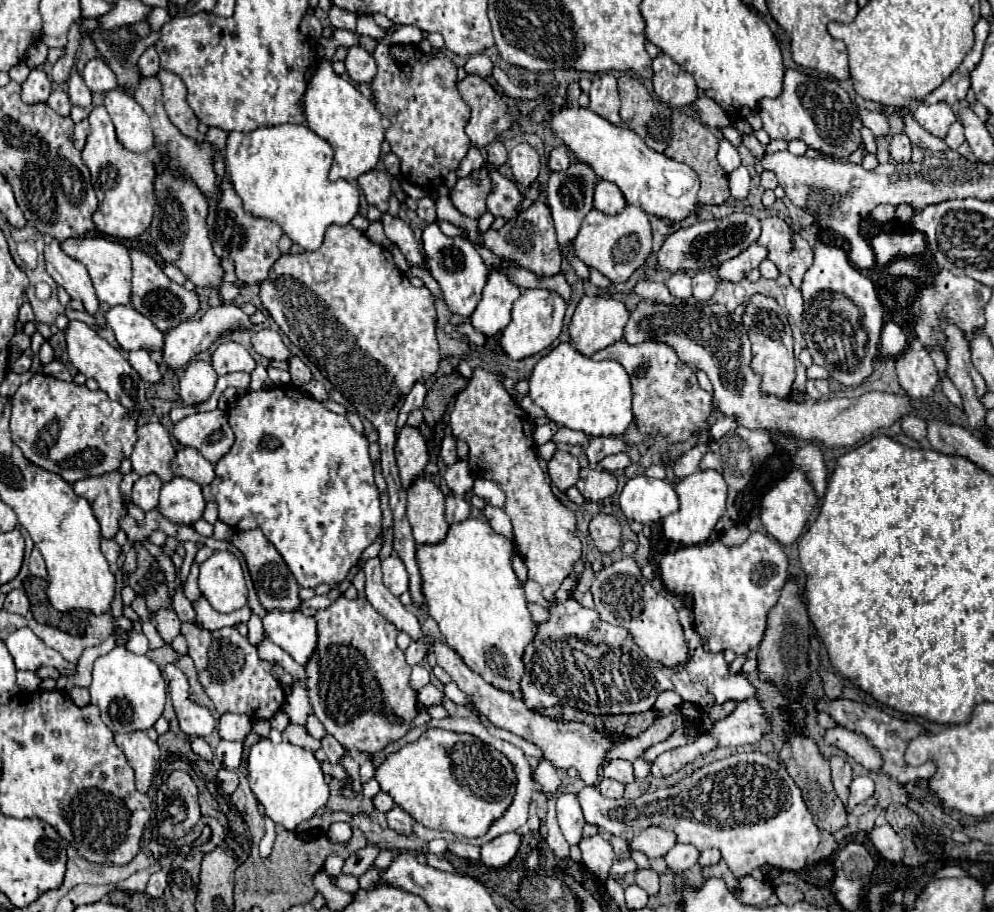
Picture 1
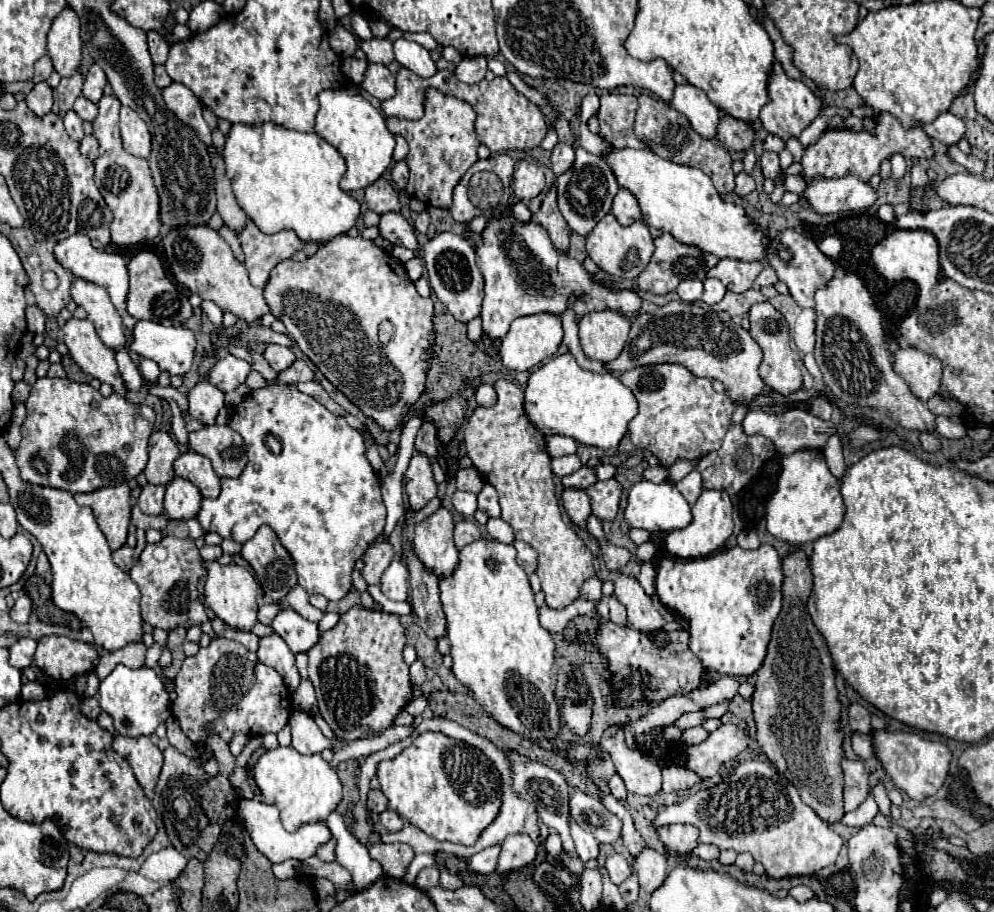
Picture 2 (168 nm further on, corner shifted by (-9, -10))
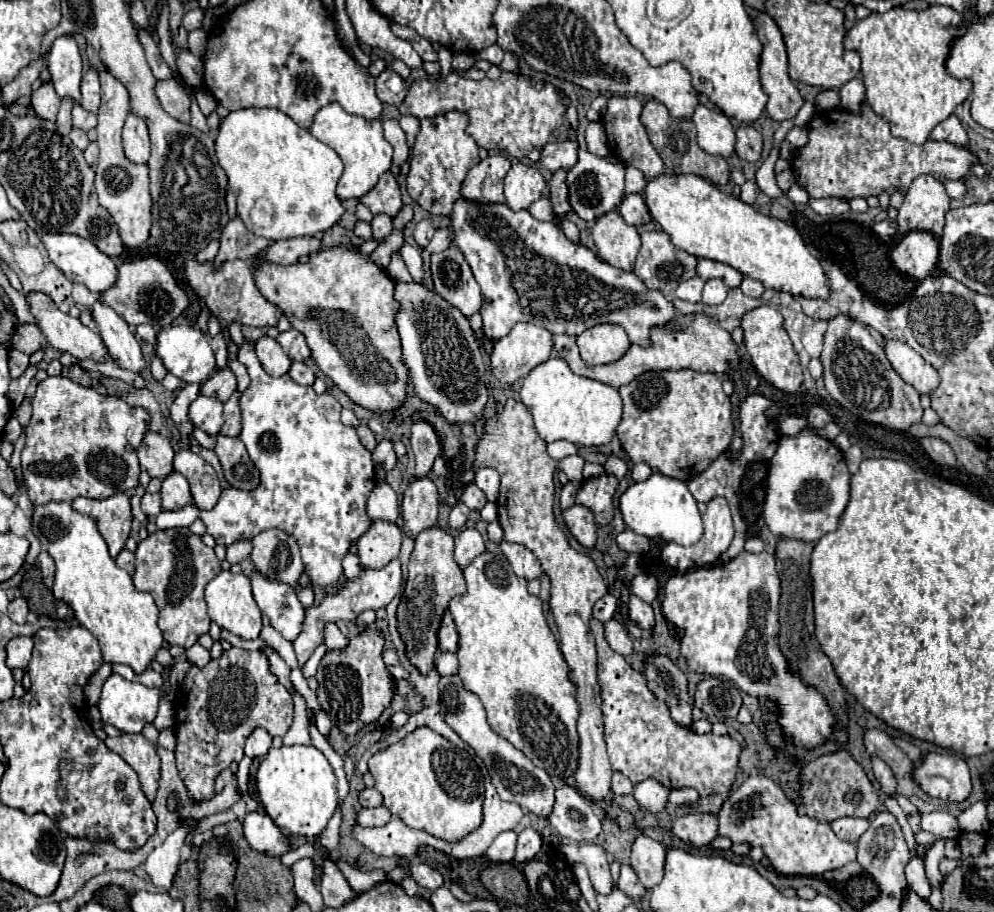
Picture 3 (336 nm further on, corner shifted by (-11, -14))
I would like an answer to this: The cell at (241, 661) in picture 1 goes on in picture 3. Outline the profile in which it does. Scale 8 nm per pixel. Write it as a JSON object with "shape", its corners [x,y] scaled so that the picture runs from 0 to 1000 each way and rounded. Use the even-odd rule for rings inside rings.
{"shape":[[[238,709],[226,714],[220,723],[212,723],[206,731],[194,729],[176,760],[174,775],[178,782],[178,802],[180,802],[176,819],[178,845],[190,867],[190,874],[196,878],[208,878],[216,872],[216,852],[224,843],[228,843],[232,834],[242,834],[244,815],[259,795],[267,797],[273,806],[287,806],[295,793],[293,760],[271,736],[269,718],[265,714],[248,714]]]}

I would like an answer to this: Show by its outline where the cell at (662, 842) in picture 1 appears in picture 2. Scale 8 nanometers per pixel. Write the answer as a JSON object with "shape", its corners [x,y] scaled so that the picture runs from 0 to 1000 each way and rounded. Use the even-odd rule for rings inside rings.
{"shape":[[[673,905],[661,909],[663,922],[673,935],[691,938],[701,929],[701,916],[703,911],[697,905]]]}

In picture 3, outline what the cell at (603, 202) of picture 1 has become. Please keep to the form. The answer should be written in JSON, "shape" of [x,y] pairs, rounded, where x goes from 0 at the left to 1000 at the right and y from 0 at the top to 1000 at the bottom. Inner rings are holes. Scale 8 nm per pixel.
{"shape":[[[631,214],[625,223],[625,229],[623,229],[625,238],[633,245],[633,247],[649,247],[649,245],[655,245],[655,234],[651,229],[651,223],[649,223],[649,216],[647,214]]]}

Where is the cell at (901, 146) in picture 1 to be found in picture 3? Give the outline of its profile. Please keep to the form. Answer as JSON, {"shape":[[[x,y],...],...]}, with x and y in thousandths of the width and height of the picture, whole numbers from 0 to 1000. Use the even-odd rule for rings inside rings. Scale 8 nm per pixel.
{"shape":[[[925,192],[916,201],[904,229],[904,249],[896,264],[906,262],[914,253],[935,253],[945,262],[951,247],[951,234],[955,231],[955,220],[957,216],[945,196],[939,192]]]}

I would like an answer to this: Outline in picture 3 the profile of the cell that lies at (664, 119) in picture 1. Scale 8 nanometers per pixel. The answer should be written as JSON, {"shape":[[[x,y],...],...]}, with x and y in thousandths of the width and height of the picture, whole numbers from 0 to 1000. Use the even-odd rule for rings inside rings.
{"shape":[[[653,109],[649,113],[649,117],[647,117],[645,135],[651,141],[651,148],[653,148],[655,157],[659,159],[661,168],[665,170],[671,188],[675,188],[679,192],[697,190],[697,192],[703,192],[703,194],[715,198],[721,205],[731,203],[731,198],[733,198],[733,181],[731,181],[731,177],[727,172],[723,172],[723,170],[713,170],[713,168],[703,163],[701,150],[699,150],[699,139],[697,139],[695,130],[679,130],[679,128],[673,126],[669,115],[665,115],[659,109]]]}

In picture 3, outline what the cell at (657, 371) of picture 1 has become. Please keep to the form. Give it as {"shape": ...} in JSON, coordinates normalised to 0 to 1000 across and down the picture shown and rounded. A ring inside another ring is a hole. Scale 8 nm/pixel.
{"shape":[[[697,405],[685,407],[651,407],[637,416],[633,422],[623,427],[627,438],[627,459],[621,466],[621,479],[637,508],[651,508],[655,514],[679,525],[697,525],[713,512],[735,486],[737,479],[737,459],[735,459],[735,440],[727,431],[725,416],[719,409],[705,409]]]}

